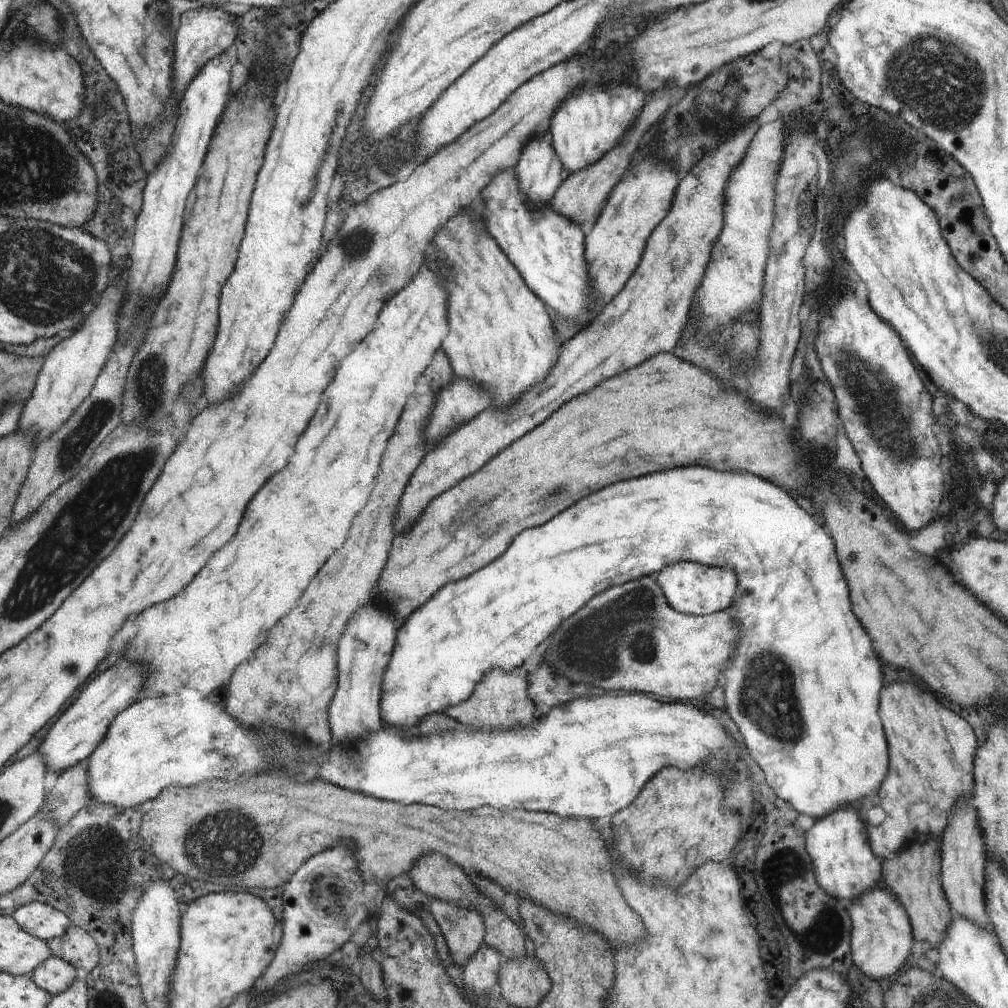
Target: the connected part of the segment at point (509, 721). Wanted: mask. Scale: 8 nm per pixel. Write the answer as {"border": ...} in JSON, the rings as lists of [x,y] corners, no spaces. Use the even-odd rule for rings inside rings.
{"border":[[[525,666],[512,672],[493,669],[478,684],[474,695],[464,703],[450,708],[448,716],[454,716],[458,722],[466,724],[472,731],[512,731],[513,729],[529,729],[536,720],[536,705],[528,696],[528,670]]]}

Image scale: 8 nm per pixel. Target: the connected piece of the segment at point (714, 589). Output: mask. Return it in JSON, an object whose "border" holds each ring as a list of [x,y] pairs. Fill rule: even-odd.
{"border":[[[682,561],[663,568],[656,578],[672,608],[691,615],[709,615],[728,610],[738,592],[739,578],[730,567],[709,567],[697,562]]]}

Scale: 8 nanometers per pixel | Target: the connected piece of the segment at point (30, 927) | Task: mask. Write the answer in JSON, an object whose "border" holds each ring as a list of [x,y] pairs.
{"border":[[[33,902],[19,908],[13,917],[34,936],[52,941],[69,934],[74,921],[71,916],[46,903]]]}

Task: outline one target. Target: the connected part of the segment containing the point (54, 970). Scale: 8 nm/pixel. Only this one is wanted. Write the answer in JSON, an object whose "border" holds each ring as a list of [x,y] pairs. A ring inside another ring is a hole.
{"border":[[[54,956],[48,963],[44,963],[38,968],[32,974],[32,978],[47,991],[62,994],[69,991],[82,975],[82,970],[70,961],[60,956]]]}

